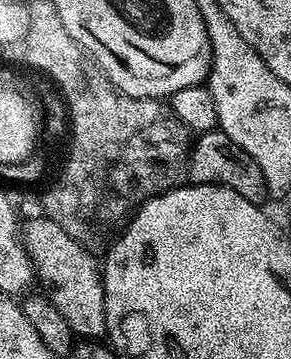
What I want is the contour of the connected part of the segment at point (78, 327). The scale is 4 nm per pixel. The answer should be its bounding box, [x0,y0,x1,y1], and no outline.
[22,215,108,342]

